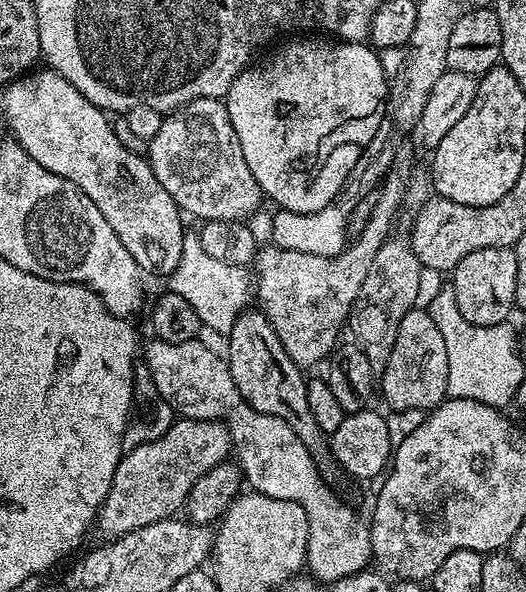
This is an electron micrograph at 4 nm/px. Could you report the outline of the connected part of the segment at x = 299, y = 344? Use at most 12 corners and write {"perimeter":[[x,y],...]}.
{"perimeter":[[404,139],[338,255],[271,243],[255,300],[296,365],[336,348],[418,153]]}

